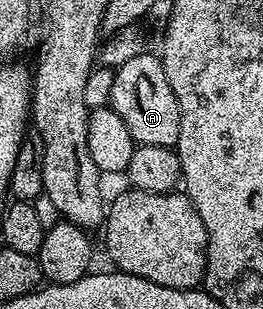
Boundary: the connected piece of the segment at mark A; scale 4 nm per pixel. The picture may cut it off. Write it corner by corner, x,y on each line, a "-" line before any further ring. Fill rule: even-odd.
145,50
138,58
130,58
130,62
116,69
110,107
126,122
126,130
130,130
137,145
172,148
178,142
178,98
174,98
174,90
166,82
166,70
159,55
152,53
151,56
151,51

